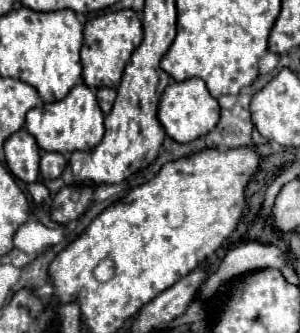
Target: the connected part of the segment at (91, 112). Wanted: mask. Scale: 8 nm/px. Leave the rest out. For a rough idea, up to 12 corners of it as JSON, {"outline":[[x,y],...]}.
{"outline":[[77,84],[27,112],[47,152],[91,150],[105,134],[95,92]]}

